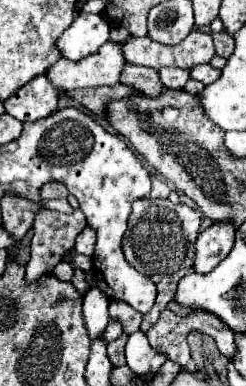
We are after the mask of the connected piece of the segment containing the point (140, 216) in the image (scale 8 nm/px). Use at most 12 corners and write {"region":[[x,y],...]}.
{"region":[[170,199],[132,205],[122,249],[150,277],[148,331],[192,271],[202,213]]}

